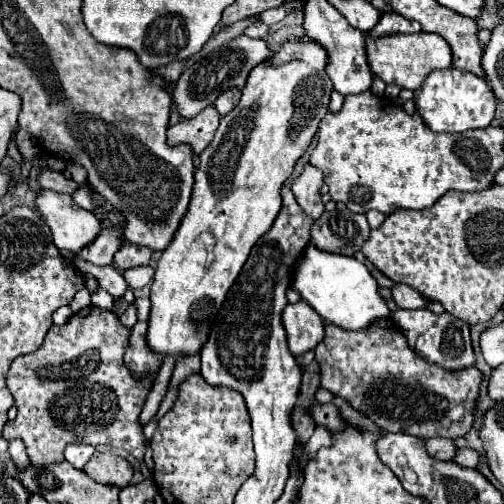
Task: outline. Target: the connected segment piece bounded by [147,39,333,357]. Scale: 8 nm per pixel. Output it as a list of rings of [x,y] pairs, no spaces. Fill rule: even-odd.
[[[291,39],[273,51],[273,55],[255,65],[241,91],[239,105],[221,117],[221,125],[211,145],[199,155],[195,187],[189,213],[183,217],[173,241],[161,253],[151,285],[151,313],[147,329],[147,347],[161,357],[199,355],[205,347],[213,321],[225,301],[227,291],[239,277],[245,257],[257,239],[273,225],[281,209],[281,185],[291,177],[297,159],[307,151],[321,119],[329,107],[333,83],[325,71],[327,51],[317,41]]]

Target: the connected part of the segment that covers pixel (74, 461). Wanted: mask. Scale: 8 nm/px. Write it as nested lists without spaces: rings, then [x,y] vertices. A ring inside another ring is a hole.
[[[67,445],[65,461],[71,463],[75,469],[83,469],[93,453],[95,453],[95,447],[91,447],[91,445]]]

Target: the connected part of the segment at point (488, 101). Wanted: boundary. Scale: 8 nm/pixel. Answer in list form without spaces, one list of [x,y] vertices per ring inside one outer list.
[[[455,67],[445,69],[445,71],[437,71],[431,73],[425,79],[425,85],[421,85],[421,89],[417,91],[415,97],[415,105],[417,111],[421,113],[421,117],[425,119],[425,123],[439,133],[463,133],[469,129],[479,129],[479,127],[487,127],[495,115],[495,97],[493,91],[489,89],[489,85],[485,83],[485,79],[473,75],[473,73],[465,73],[459,71]]]

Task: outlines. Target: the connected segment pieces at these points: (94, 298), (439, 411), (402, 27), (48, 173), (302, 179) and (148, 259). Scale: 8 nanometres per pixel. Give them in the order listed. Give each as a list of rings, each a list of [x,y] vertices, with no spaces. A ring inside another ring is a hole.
[[[99,289],[95,295],[91,295],[91,303],[95,305],[95,307],[101,307],[101,309],[111,309],[111,305],[113,305],[113,297],[107,293],[107,291],[103,291],[103,289]]]
[[[389,317],[361,333],[325,325],[325,339],[315,347],[321,365],[321,387],[341,395],[385,433],[409,433],[423,439],[465,437],[475,421],[483,373],[469,367],[449,373],[425,363],[407,345],[405,335]]]
[[[381,13],[377,25],[367,31],[367,37],[387,37],[387,35],[397,35],[397,33],[417,33],[421,31],[421,25],[417,21],[409,21],[397,13]]]
[[[41,169],[37,183],[43,189],[53,189],[53,191],[59,191],[59,193],[69,193],[69,195],[77,189],[77,183],[73,179],[65,179],[63,173],[53,171],[53,169]]]
[[[305,165],[303,173],[291,183],[291,191],[295,193],[295,199],[311,219],[319,219],[325,209],[319,195],[321,185],[323,185],[323,173],[313,165]]]
[[[121,239],[121,249],[113,255],[113,265],[121,271],[137,265],[149,265],[153,263],[153,253],[151,249],[145,249],[141,245],[129,243],[127,239]]]

